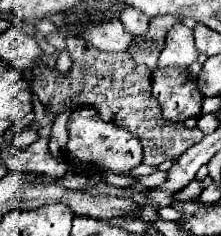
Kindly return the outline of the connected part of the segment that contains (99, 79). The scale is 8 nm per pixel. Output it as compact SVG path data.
M68 37L66 47L68 47L70 57L72 57L70 73L64 75L64 73L58 73L56 69L50 69L46 65L32 69L32 91L38 97L38 101L42 105L50 105L54 113L64 111L64 103L74 103L74 107L84 107L84 105L94 107L104 121L112 121L120 127L126 127L136 137L140 137L140 143L144 147L144 163L148 163L148 165L156 165L156 163L164 163L168 159L174 159L174 157L182 155L188 147L196 145L204 137L204 133L198 127L186 129L182 123L172 123L172 121L166 121L162 117L160 103L152 95L152 87L150 87L152 71L146 65L136 65L126 51L124 53L106 53L106 51L100 51L100 49L84 43L82 37Z

